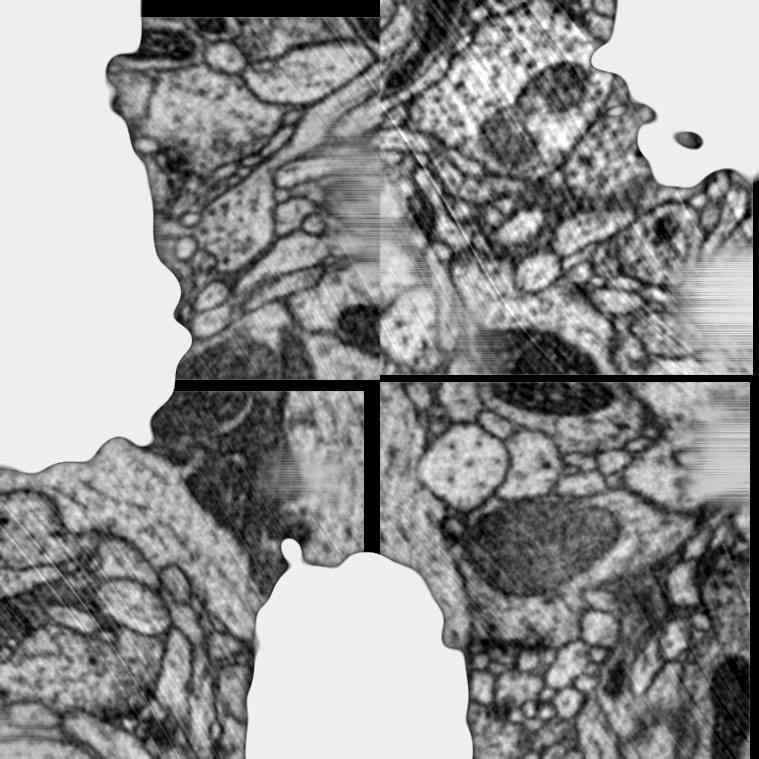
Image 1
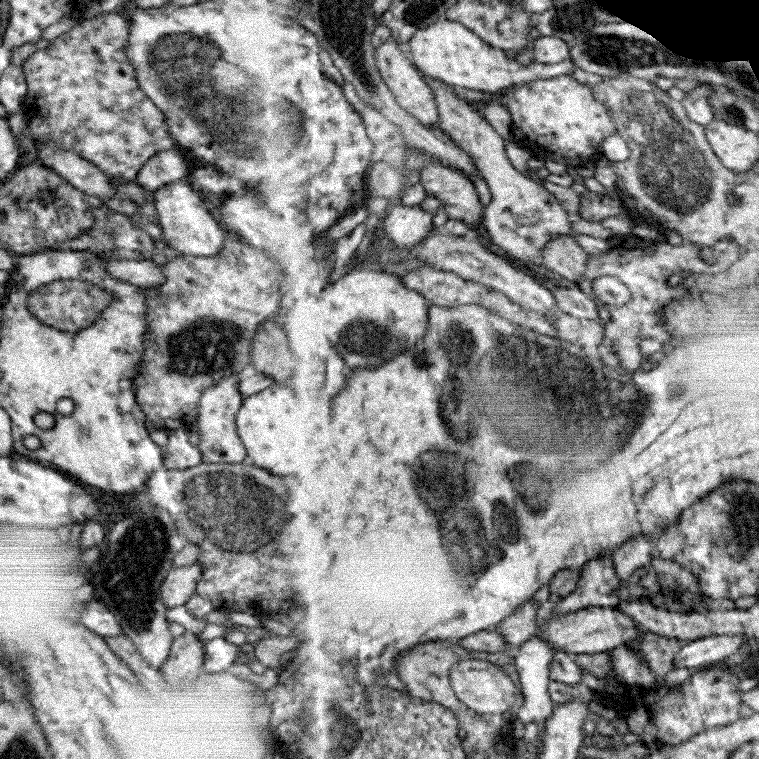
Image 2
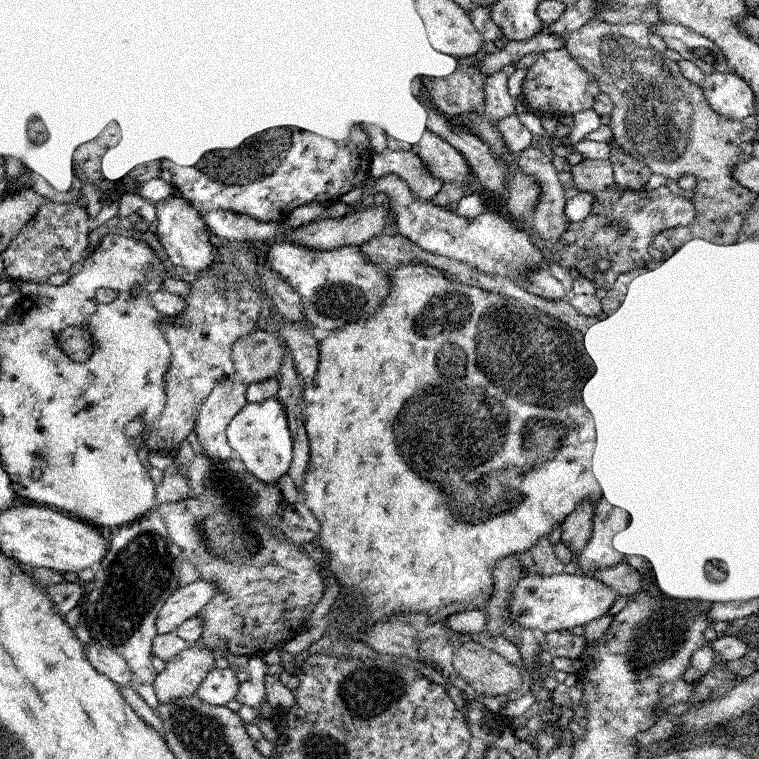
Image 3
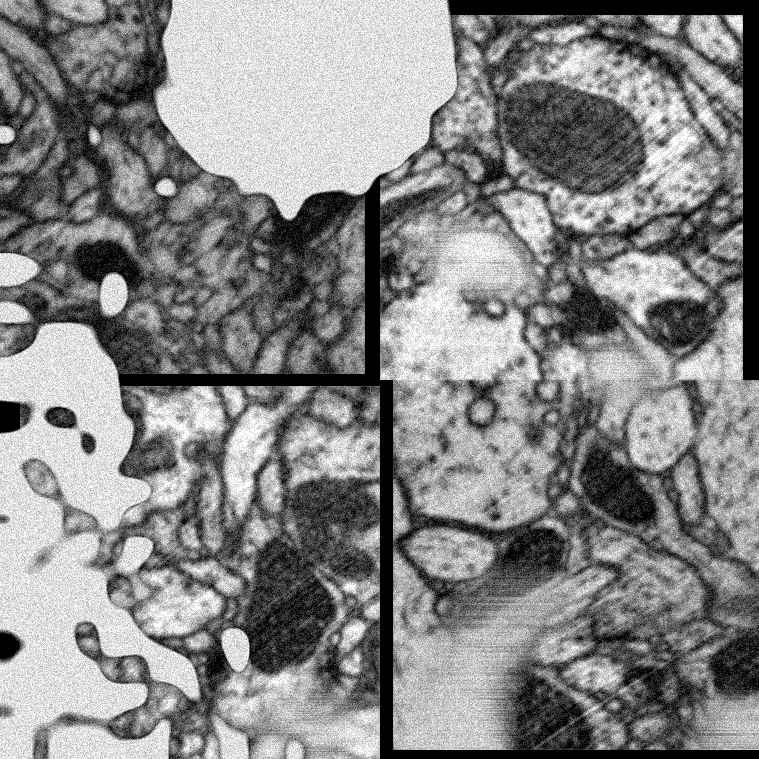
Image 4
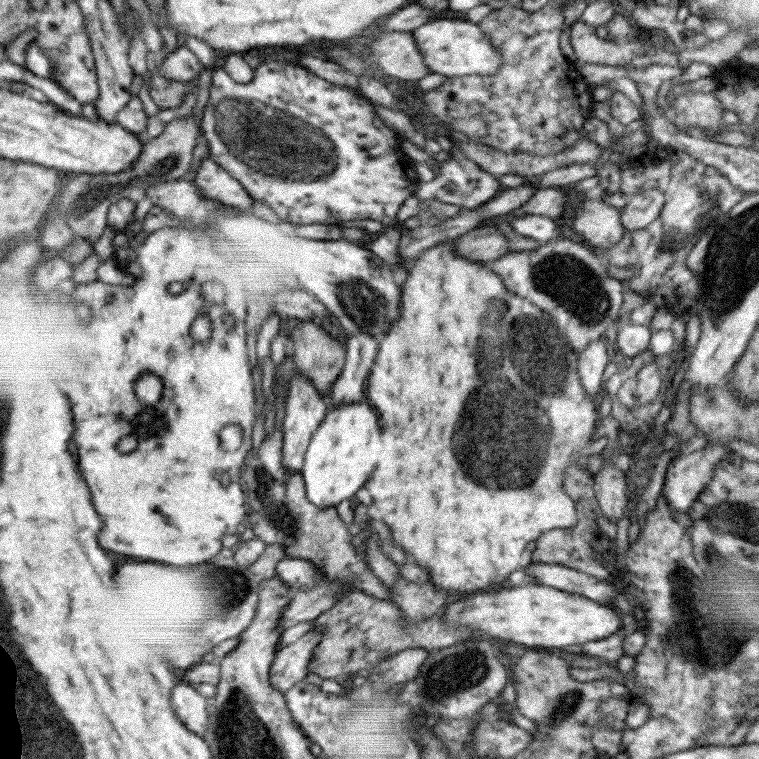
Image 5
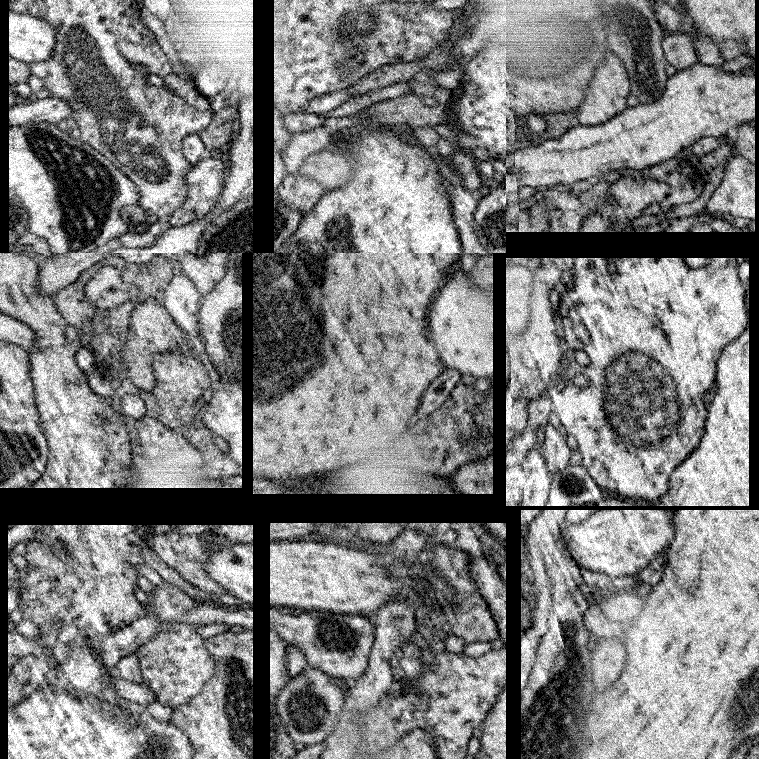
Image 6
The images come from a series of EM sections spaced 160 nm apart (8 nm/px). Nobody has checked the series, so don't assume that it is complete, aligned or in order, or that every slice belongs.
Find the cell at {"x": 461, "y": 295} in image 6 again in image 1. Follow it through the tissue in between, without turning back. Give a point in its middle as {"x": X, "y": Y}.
{"x": 464, "y": 463}

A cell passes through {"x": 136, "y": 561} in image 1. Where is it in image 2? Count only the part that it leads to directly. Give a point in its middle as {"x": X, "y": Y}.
{"x": 636, "y": 552}

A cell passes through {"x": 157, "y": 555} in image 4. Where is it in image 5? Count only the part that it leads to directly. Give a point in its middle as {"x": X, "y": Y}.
{"x": 593, "y": 537}

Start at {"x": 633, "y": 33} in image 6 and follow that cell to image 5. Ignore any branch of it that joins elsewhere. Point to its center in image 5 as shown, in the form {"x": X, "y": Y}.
{"x": 84, "y": 202}

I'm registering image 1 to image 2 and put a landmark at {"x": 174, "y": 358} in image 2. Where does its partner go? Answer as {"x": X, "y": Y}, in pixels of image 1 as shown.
{"x": 569, "y": 386}

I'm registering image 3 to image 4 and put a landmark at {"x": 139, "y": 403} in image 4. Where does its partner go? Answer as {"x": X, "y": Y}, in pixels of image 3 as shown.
{"x": 514, "y": 402}

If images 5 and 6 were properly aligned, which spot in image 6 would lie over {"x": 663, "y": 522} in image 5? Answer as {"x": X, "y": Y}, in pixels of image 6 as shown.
{"x": 76, "y": 393}

